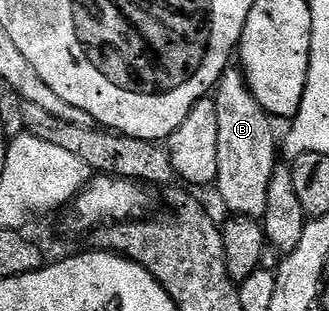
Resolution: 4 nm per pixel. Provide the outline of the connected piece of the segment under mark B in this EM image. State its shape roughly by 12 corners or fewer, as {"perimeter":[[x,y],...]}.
{"perimeter":[[238,68],[223,72],[214,188],[262,218],[275,166],[272,118]]}

